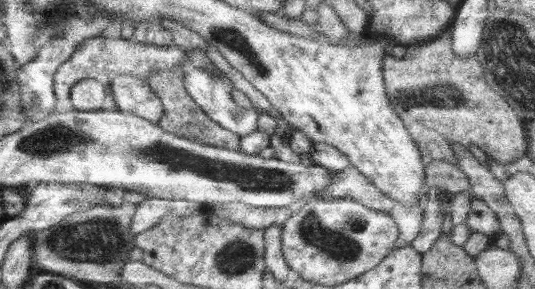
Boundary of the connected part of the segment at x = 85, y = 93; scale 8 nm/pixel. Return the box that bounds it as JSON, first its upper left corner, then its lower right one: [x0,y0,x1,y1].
[70,79,107,111]

